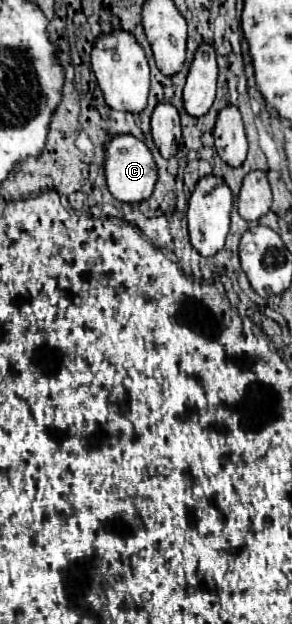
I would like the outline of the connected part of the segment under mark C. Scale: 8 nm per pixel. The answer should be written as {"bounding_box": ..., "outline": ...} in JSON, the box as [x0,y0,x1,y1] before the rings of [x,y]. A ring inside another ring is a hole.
{"bounding_box":[106,135,158,203],"outline":[[[116,135],[106,143],[106,151],[106,181],[110,193],[124,203],[138,203],[148,199],[158,181],[158,167],[146,143],[134,135]]]}

